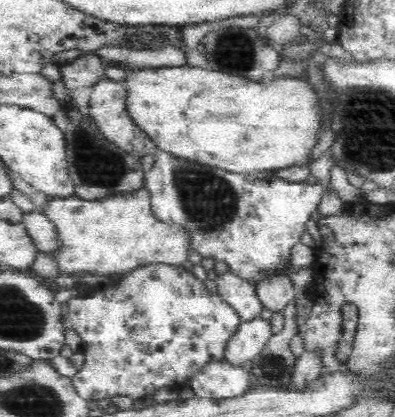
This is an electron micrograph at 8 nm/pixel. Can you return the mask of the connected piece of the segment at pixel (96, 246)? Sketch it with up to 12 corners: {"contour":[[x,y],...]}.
{"contour":[[145,185],[49,198],[61,272],[182,264],[189,229]]}

